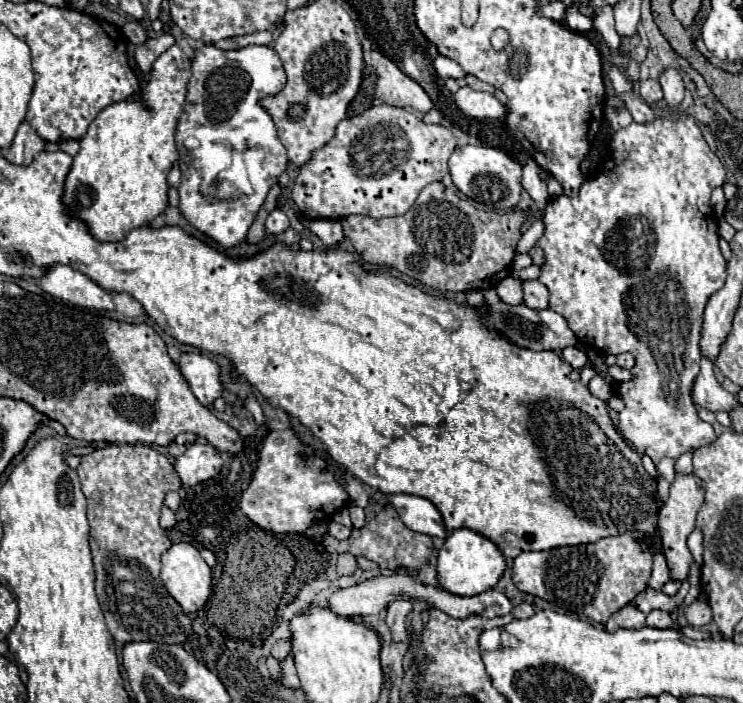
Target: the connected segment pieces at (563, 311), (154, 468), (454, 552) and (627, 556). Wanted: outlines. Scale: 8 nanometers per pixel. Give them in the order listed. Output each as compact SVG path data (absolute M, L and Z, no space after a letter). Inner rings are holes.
M680 113L680 117L676 121L666 119L666 117L656 117L650 123L630 123L626 129L620 129L614 133L612 137L612 155L614 155L614 169L612 175L598 175L592 181L586 181L580 187L578 197L556 197L550 199L550 205L546 207L544 213L544 223L546 223L546 231L542 235L542 239L538 241L538 245L544 249L546 253L546 261L542 265L542 283L548 287L550 291L550 309L560 313L570 329L574 331L574 335L580 341L586 341L598 349L602 349L606 355L620 355L620 353L632 353L636 357L636 365L632 369L632 373L636 375L634 381L628 383L618 383L616 385L616 393L622 397L624 401L624 411L620 411L618 415L618 429L622 431L624 439L630 441L630 445L640 453L640 455L650 455L650 459L654 463L658 463L662 457L680 457L682 453L686 453L688 449L698 449L702 445L710 445L716 439L716 433L712 429L710 423L704 423L702 419L698 419L694 403L690 401L690 385L694 383L694 377L698 375L698 361L702 359L700 349L698 349L698 341L700 341L700 327L702 327L702 313L704 307L708 303L708 299L722 289L724 281L726 281L726 259L722 257L720 249L718 249L718 223L712 207L710 207L710 193L714 187L724 185L726 181L726 171L720 163L720 159L716 157L714 151L710 151L708 143L702 137L700 127L696 125L696 119L688 113Z
M108 445L82 457L78 477L88 499L96 595L108 631L118 643L184 643L192 633L192 621L168 595L160 579L160 555L172 543L158 525L158 515L164 495L182 487L174 465L152 445Z
M456 529L446 537L442 549L438 551L436 569L438 569L438 581L442 589L454 595L480 595L492 589L500 581L506 569L506 559L498 549L498 545L492 543L482 533L472 529Z
M624 533L592 545L526 551L514 559L512 581L520 591L564 607L568 613L584 613L590 621L606 623L612 613L646 589L652 571L652 553L648 545L650 539L644 539L640 533Z

